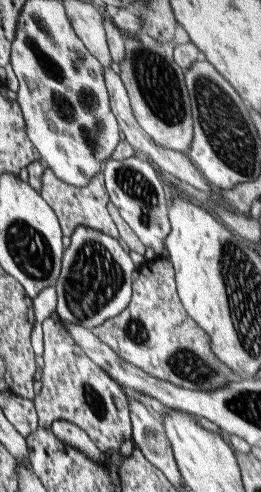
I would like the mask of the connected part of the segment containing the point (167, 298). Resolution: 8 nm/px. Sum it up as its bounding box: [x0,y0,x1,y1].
[90,257,238,393]

